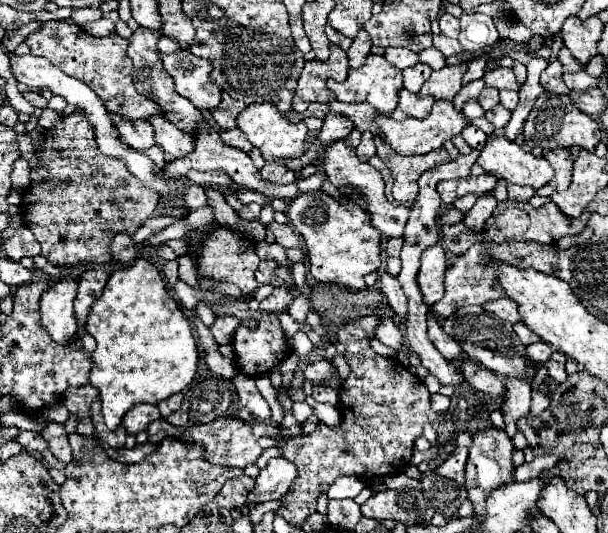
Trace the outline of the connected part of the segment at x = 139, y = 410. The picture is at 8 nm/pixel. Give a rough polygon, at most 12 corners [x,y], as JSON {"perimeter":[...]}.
{"perimeter":[[136,405],[124,415],[126,433],[138,435],[160,419],[156,405]]}

